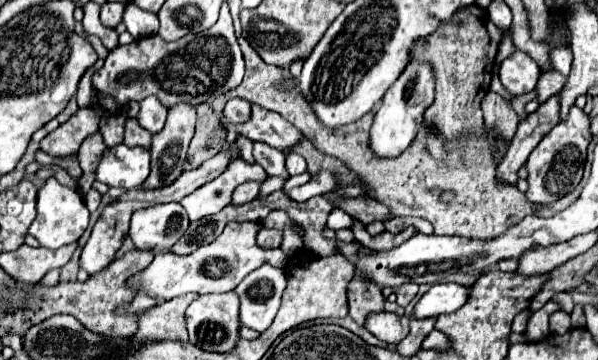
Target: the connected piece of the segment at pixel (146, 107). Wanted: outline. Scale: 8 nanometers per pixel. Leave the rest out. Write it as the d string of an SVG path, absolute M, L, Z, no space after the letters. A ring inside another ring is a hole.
M146 97L140 103L140 113L138 113L138 123L148 129L150 133L160 131L160 127L164 127L164 119L166 119L168 109L160 103L160 99L156 97Z

